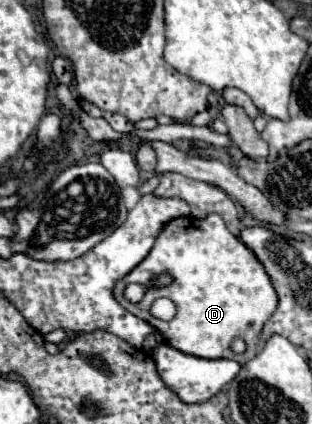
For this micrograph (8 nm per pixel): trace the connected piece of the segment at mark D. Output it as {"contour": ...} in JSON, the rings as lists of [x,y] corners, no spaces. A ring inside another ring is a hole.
{"contour":[[[216,213],[204,219],[176,217],[174,221],[168,221],[156,237],[152,251],[114,285],[114,297],[126,311],[158,329],[174,349],[206,359],[234,359],[240,365],[256,357],[262,325],[278,307],[278,293],[264,265],[236,235],[226,229],[222,217]],[[160,275],[170,275],[172,283],[166,287],[152,287],[152,279]],[[128,283],[140,283],[146,287],[144,301],[138,305],[124,299],[124,287]],[[158,297],[174,301],[176,315],[172,321],[158,321],[148,313],[150,303]],[[234,339],[244,339],[244,353],[232,351]]]}

